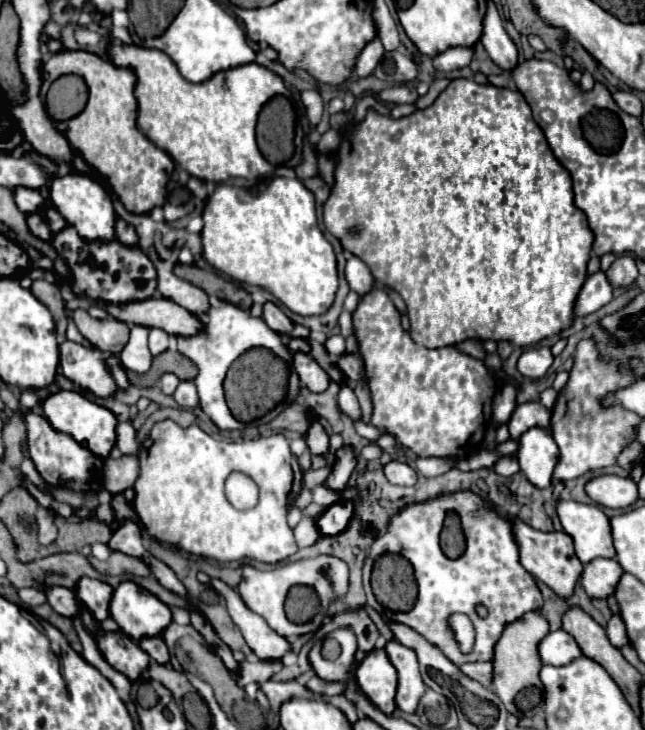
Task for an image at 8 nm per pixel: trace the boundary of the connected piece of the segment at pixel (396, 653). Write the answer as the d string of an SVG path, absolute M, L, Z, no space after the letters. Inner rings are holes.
M395 639L385 645L385 651L387 651L389 661L397 669L397 675L399 675L399 687L397 687L395 703L401 711L415 713L417 703L425 693L425 683L423 683L421 673L419 673L417 655L413 649L401 645Z

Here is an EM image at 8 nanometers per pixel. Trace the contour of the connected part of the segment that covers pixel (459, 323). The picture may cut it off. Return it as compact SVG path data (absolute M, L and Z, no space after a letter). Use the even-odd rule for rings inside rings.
M453 79L447 89L427 109L417 109L415 113L393 119L391 115L379 115L369 109L363 121L351 127L351 141L347 153L349 135L341 139L341 147L335 151L335 183L331 187L329 199L323 205L323 221L327 231L339 239L343 249L359 257L371 271L373 279L385 287L397 291L409 311L411 339L417 345L437 349L445 345L455 345L465 339L493 339L509 341L515 347L525 347L539 343L541 339L561 333L573 321L573 305L579 289L587 279L587 261L591 253L593 235L587 225L587 217L573 203L573 187L567 169L551 155L547 139L539 125L535 123L527 101L515 89L499 89L493 85L479 85L469 79Z

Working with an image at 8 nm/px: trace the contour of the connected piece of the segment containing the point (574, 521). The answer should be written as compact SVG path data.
M559 501L557 517L563 531L573 539L575 555L583 565L597 557L615 557L609 519L597 505Z

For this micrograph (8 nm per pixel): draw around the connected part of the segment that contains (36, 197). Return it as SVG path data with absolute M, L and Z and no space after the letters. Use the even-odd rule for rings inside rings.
M17 187L13 191L13 197L15 197L15 203L17 207L29 215L29 213L43 213L47 209L47 203L45 199L41 197L41 193L37 189L27 189L27 187Z

